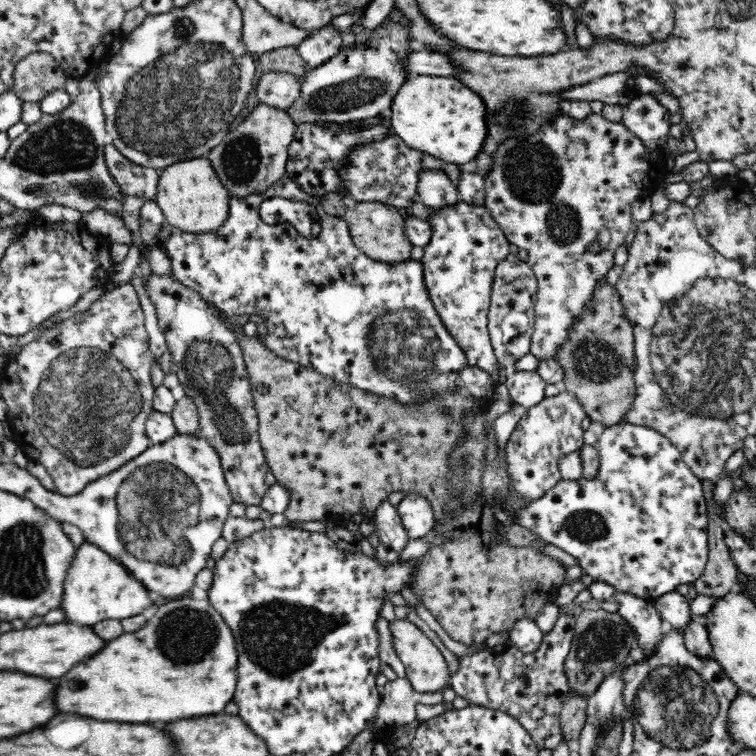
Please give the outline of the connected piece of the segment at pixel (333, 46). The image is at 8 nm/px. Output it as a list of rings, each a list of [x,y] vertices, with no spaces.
[[[328,24],[319,28],[313,35],[306,36],[298,44],[297,51],[309,68],[316,68],[340,52],[342,45],[340,36],[341,33]]]

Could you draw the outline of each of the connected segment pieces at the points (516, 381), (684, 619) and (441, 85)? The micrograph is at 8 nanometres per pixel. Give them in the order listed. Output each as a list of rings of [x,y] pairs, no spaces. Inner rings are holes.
[[[514,370],[508,373],[505,385],[511,400],[521,409],[538,404],[546,396],[544,393],[546,382],[537,372]]]
[[[677,590],[662,594],[653,600],[662,620],[670,622],[676,631],[682,631],[694,620],[690,611],[691,600]]]
[[[413,74],[405,78],[393,96],[388,124],[410,148],[462,165],[481,151],[487,135],[485,112],[480,95],[456,77]]]

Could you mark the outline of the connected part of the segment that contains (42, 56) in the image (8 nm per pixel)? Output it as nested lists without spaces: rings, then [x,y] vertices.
[[[34,52],[16,63],[14,91],[22,102],[40,102],[48,92],[63,89],[68,79],[59,62],[47,52]]]

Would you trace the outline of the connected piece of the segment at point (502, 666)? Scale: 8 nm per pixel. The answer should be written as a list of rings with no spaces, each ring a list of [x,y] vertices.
[[[560,613],[550,632],[543,636],[540,646],[531,653],[522,653],[516,645],[509,640],[494,647],[487,647],[478,652],[460,657],[459,666],[455,673],[451,674],[451,685],[457,696],[468,701],[474,707],[483,707],[494,711],[504,712],[506,715],[518,720],[518,723],[531,734],[538,749],[554,751],[562,742],[563,734],[560,725],[560,713],[566,700],[572,696],[568,685],[563,664],[567,659],[571,642],[574,638],[575,614]]]

